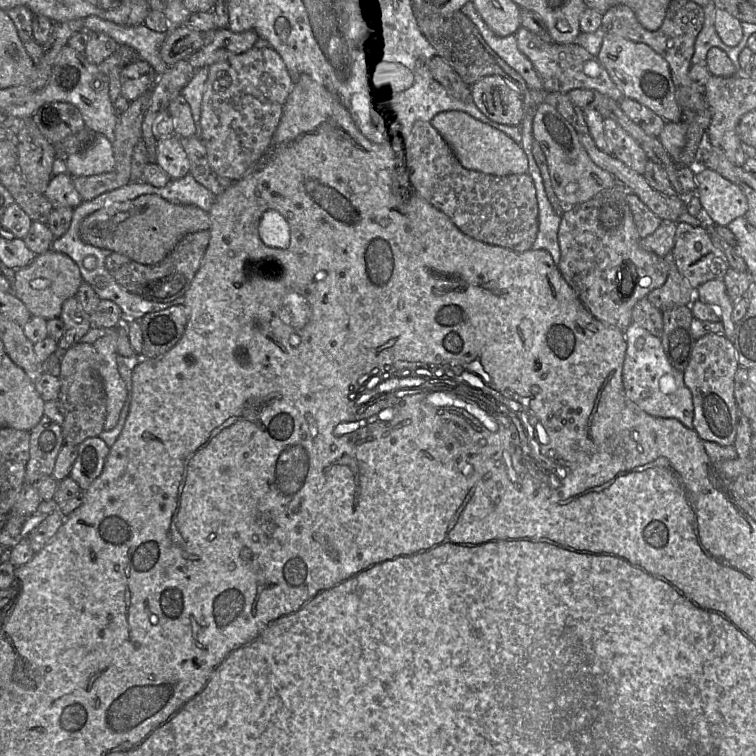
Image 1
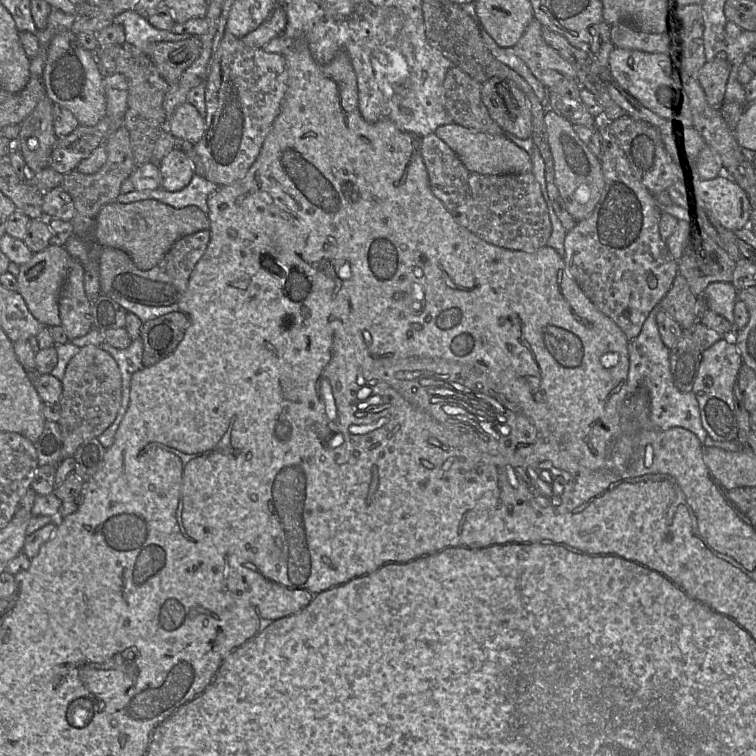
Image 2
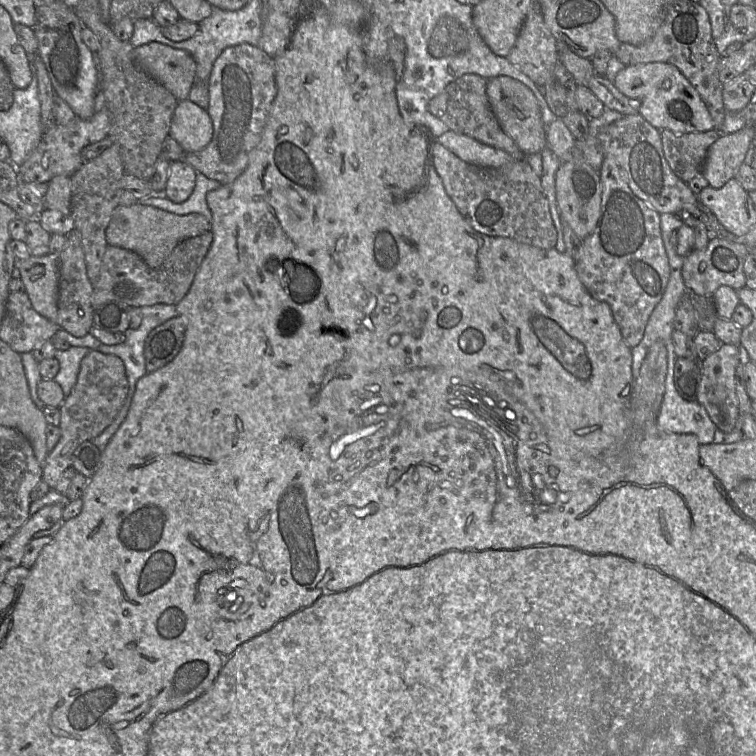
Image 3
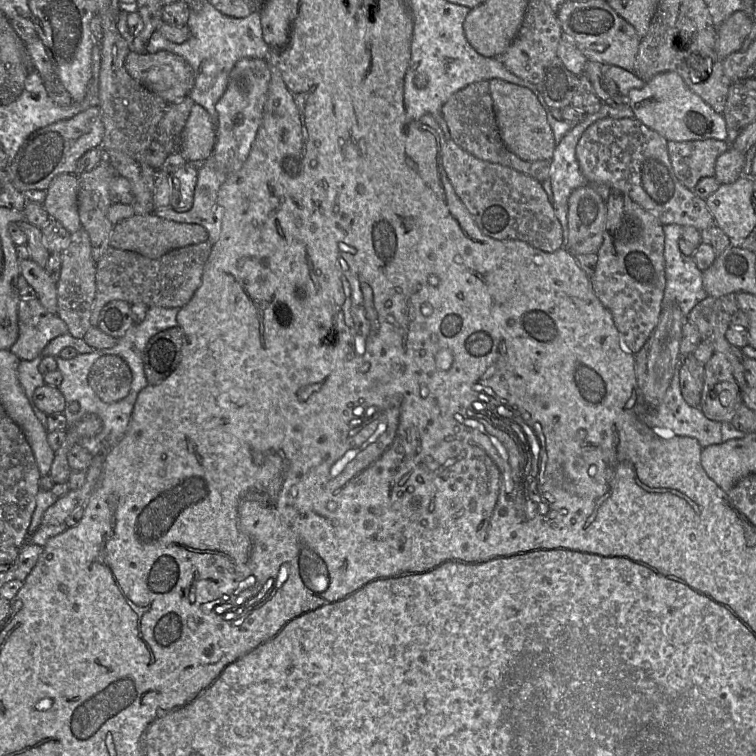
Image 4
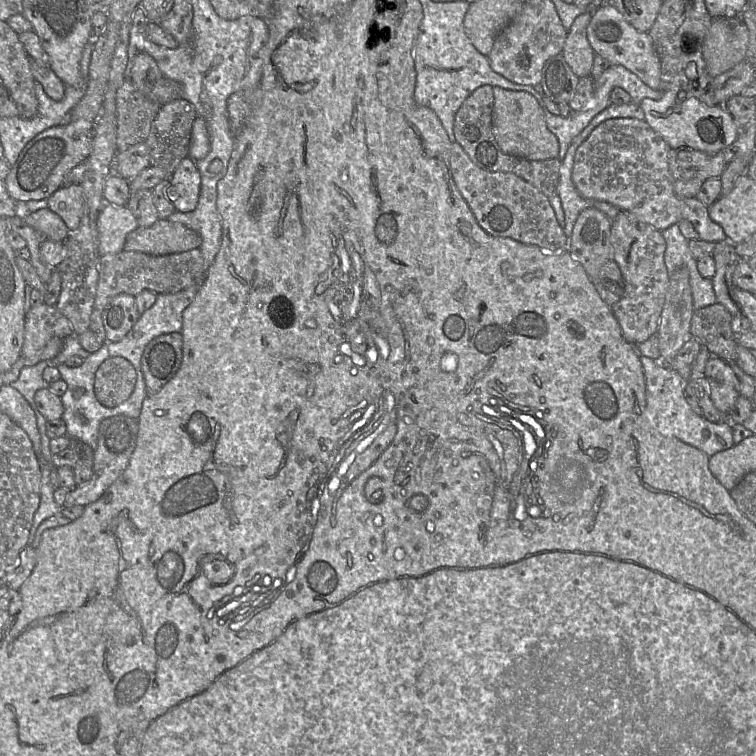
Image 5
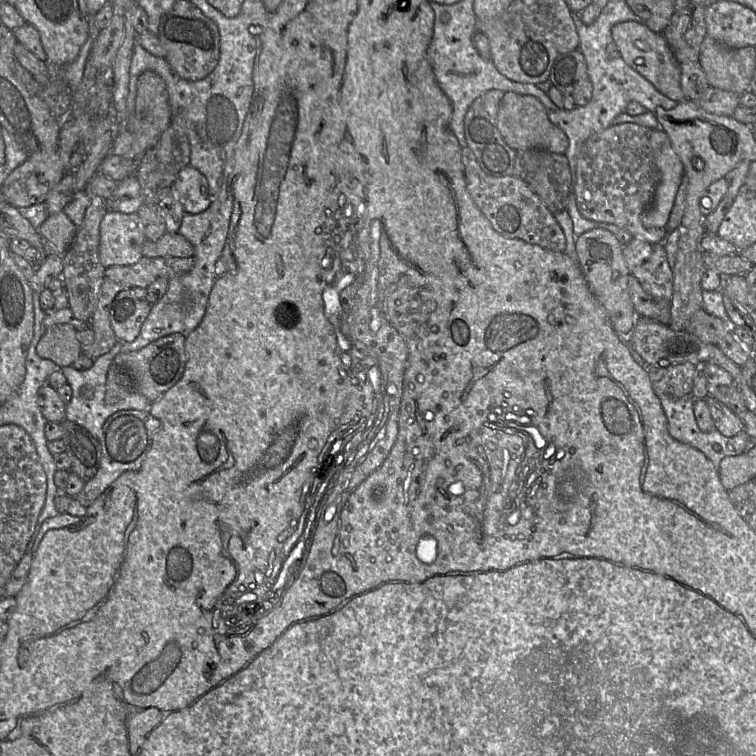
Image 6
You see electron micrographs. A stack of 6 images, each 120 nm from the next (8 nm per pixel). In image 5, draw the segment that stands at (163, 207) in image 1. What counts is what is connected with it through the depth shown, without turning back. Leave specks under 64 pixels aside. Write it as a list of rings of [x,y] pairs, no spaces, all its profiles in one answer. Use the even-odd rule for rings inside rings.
[[[158,219],[150,227],[138,227],[130,232],[124,250],[152,256],[181,253],[201,245],[200,236],[185,225]]]

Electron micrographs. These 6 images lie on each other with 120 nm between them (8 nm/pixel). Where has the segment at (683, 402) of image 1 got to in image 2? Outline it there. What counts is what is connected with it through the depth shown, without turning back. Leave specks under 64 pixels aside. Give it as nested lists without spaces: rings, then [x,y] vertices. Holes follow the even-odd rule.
[[[658,305],[650,312],[649,316],[645,320],[642,330],[639,335],[633,340],[629,341],[629,371],[626,382],[626,392],[629,396],[632,394],[639,385],[645,385],[650,391],[651,397],[651,408],[650,408],[650,416],[651,421],[661,427],[661,428],[673,428],[673,427],[682,427],[685,428],[699,439],[699,442],[702,445],[708,435],[705,429],[702,426],[700,411],[697,399],[693,392],[681,392],[673,382],[673,377],[670,370],[670,360],[669,360],[669,350],[663,341],[661,340],[657,322],[656,315],[660,308]]]

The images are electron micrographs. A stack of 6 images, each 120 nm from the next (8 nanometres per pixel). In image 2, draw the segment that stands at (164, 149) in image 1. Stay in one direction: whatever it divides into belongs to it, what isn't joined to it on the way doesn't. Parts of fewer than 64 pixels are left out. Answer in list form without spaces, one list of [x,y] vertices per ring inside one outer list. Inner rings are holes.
[[[173,149],[159,163],[162,187],[169,192],[185,188],[194,175],[191,159],[183,152]]]

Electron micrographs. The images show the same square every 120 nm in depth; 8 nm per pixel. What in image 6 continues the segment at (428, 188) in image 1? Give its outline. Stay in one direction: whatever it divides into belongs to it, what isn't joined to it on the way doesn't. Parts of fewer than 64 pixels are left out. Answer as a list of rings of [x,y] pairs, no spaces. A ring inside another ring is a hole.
[[[469,146],[462,148],[462,160],[469,192],[497,233],[508,239],[520,239],[549,250],[565,251],[566,237],[563,230],[529,184],[515,176],[496,177],[487,174]]]

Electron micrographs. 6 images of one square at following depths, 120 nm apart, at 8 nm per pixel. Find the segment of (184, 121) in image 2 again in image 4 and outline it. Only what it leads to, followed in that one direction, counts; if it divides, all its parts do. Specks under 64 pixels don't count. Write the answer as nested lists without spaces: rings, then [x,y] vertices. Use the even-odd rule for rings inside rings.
[[[195,103],[182,133],[179,152],[188,163],[198,165],[209,159],[215,143],[215,122],[202,106]]]

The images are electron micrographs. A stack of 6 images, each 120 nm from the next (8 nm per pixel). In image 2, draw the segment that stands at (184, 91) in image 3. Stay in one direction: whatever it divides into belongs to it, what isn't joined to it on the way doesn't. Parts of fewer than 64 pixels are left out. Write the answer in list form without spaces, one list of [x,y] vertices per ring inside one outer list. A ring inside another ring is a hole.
[[[190,36],[177,42],[152,43],[152,62],[161,76],[172,85],[197,59],[201,51],[199,37]]]

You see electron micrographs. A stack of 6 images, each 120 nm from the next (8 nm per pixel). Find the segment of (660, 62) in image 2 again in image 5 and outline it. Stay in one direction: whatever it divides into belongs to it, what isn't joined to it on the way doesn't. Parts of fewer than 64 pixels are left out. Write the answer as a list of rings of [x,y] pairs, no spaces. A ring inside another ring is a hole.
[[[666,90],[659,100],[645,98],[639,106],[644,112],[644,121],[671,149],[692,148],[714,155],[737,138],[734,120],[723,105],[707,106],[695,97],[686,96],[683,91]]]

